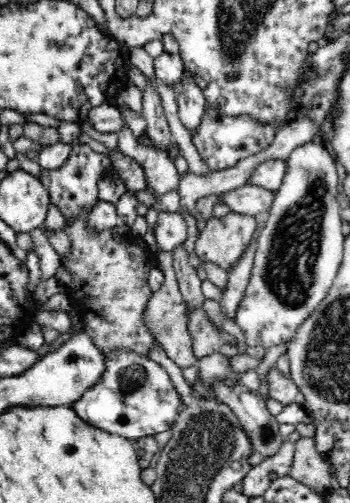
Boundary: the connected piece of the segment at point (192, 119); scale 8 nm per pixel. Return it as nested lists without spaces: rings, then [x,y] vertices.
[[[184,72],[181,82],[182,91],[176,100],[179,120],[191,133],[201,124],[201,117],[206,112],[207,103],[205,97],[203,97],[203,91],[192,80],[192,76],[188,72]]]

